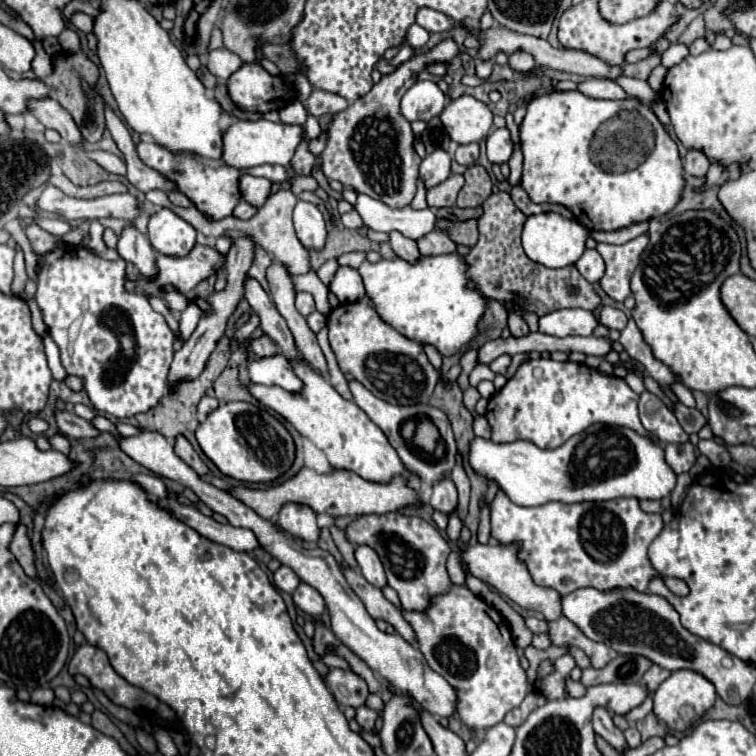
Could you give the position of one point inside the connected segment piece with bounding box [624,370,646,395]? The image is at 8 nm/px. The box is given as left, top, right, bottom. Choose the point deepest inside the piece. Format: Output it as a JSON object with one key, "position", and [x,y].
{"position":[635,382]}

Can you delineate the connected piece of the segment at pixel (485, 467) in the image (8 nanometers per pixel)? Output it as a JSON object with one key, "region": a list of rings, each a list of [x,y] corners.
{"region":[[[593,425],[573,435],[559,449],[539,449],[529,441],[493,443],[475,437],[471,441],[469,463],[485,479],[497,481],[507,497],[521,507],[537,507],[551,501],[581,503],[621,497],[663,499],[673,493],[677,483],[677,475],[669,469],[665,449],[657,439],[617,425]]]}

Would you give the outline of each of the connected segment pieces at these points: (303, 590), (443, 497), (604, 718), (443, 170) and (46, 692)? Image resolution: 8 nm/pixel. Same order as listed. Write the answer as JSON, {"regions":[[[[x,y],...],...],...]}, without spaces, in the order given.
{"regions":[[[[301,583],[295,591],[293,591],[293,601],[299,609],[303,609],[309,615],[321,615],[325,611],[325,601],[319,595],[319,591],[315,591],[311,585]]],[[[445,477],[445,481],[437,481],[437,485],[433,485],[433,495],[429,503],[433,505],[433,509],[443,511],[445,515],[457,507],[457,489],[451,477]]],[[[597,707],[595,713],[593,713],[593,727],[595,727],[595,733],[599,737],[603,737],[605,741],[609,741],[609,745],[613,745],[613,749],[617,749],[617,753],[625,755],[625,751],[629,749],[625,745],[625,737],[623,737],[623,731],[619,731],[613,721],[611,721],[611,713],[603,707]]],[[[437,149],[431,155],[427,155],[419,169],[419,177],[425,183],[425,189],[443,183],[449,177],[449,169],[451,169],[451,157],[447,151]]],[[[35,689],[35,691],[31,693],[31,701],[33,701],[33,703],[51,705],[51,703],[53,703],[53,699],[55,699],[55,695],[53,695],[53,691],[51,691],[51,689]]]]}

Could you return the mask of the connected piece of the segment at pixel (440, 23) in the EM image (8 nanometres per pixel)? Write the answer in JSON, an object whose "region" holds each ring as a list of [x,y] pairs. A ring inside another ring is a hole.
{"region":[[[427,7],[419,9],[419,13],[417,13],[417,23],[419,23],[423,29],[427,29],[429,33],[431,33],[431,31],[443,33],[443,31],[447,31],[447,29],[451,29],[451,27],[457,25],[457,23],[451,21],[447,15],[443,15],[443,13],[435,11],[435,9],[427,9]]]}

